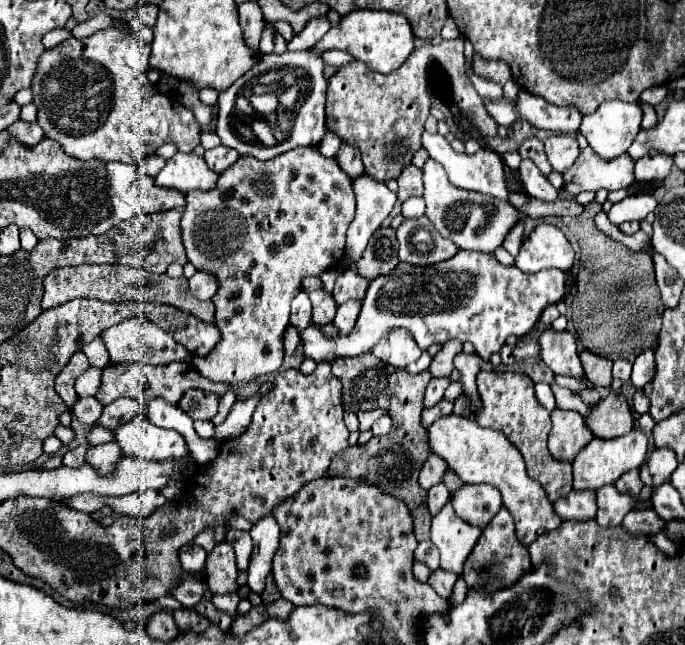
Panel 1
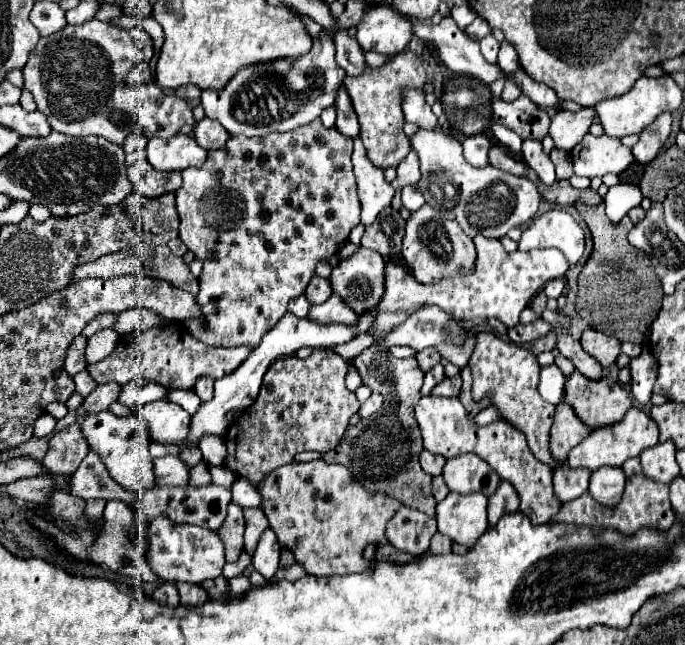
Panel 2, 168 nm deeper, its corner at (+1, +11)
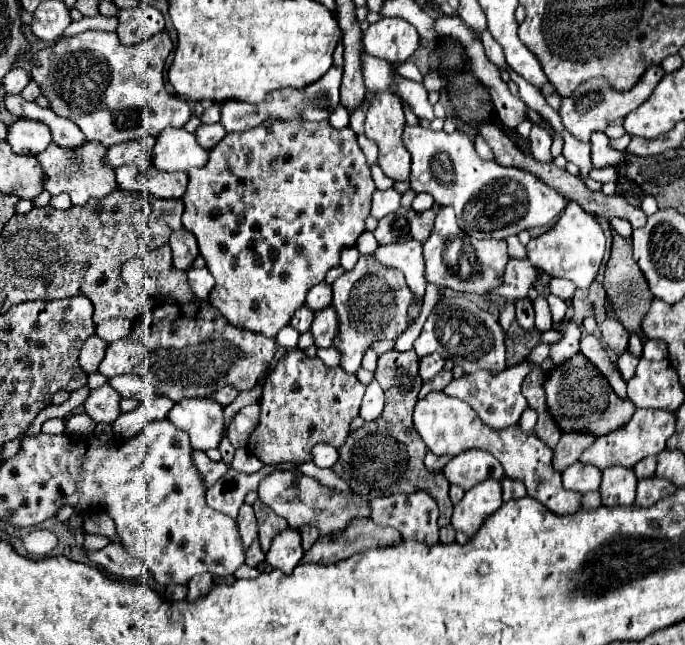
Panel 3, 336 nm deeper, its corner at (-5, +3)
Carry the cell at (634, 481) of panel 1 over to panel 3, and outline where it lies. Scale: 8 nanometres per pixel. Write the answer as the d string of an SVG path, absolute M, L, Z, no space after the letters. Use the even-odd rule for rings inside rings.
M650 456L650 458L646 458L646 460L640 460L636 466L634 466L634 472L636 472L636 476L642 480L642 478L650 478L650 476L654 476L654 472L656 472L656 464L658 464L658 458L656 456Z

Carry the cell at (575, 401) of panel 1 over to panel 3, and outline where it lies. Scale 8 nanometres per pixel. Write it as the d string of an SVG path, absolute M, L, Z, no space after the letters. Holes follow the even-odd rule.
M522 362L522 364L516 364L512 368L504 368L502 372L496 372L496 374L486 372L486 370L478 370L474 374L464 374L460 378L454 378L444 388L444 392L448 396L454 396L454 398L460 398L460 400L468 402L488 426L492 426L496 430L502 430L502 428L508 428L512 424L518 424L522 412L528 408L524 404L524 396L520 394L520 386L522 386L522 380L528 376L528 372L534 366L530 362Z

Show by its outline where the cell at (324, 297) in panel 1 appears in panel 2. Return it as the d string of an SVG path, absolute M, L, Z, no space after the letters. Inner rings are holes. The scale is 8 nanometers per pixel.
M314 276L314 278L308 282L306 296L308 296L310 304L322 304L322 302L326 302L326 300L332 296L330 282L324 280L324 278L320 278L320 276Z

